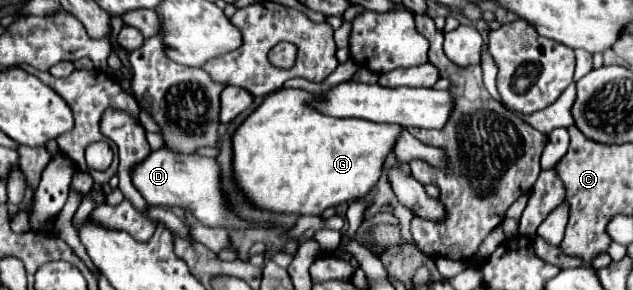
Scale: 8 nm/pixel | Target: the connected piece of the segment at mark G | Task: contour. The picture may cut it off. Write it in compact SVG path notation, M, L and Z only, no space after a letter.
M281 88L269 94L261 106L251 112L231 134L233 144L233 180L245 200L275 214L309 214L321 216L329 206L363 198L379 180L383 162L391 152L401 126L377 124L369 120L339 120L319 114L307 102L311 94L295 88Z

